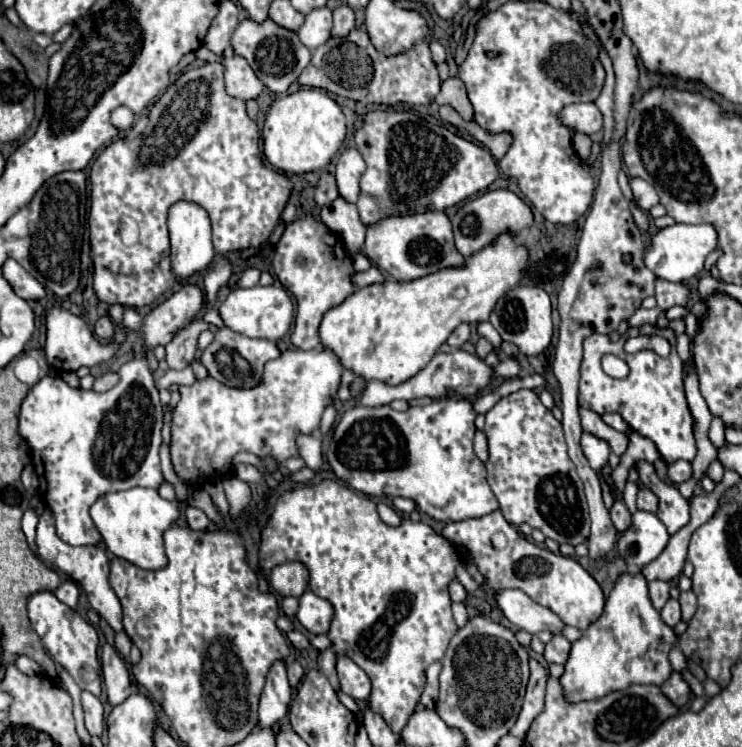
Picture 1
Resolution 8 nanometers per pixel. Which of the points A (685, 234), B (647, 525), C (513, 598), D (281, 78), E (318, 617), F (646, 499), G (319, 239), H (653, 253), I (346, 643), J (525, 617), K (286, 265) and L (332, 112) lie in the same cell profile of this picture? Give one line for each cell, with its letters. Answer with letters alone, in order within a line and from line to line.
A H
B
C J
D
E
F
G K
I
L

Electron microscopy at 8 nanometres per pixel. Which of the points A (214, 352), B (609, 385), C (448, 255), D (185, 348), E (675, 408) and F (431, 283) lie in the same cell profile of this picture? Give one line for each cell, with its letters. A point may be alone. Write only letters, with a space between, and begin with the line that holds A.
A
B E
C
D
F

